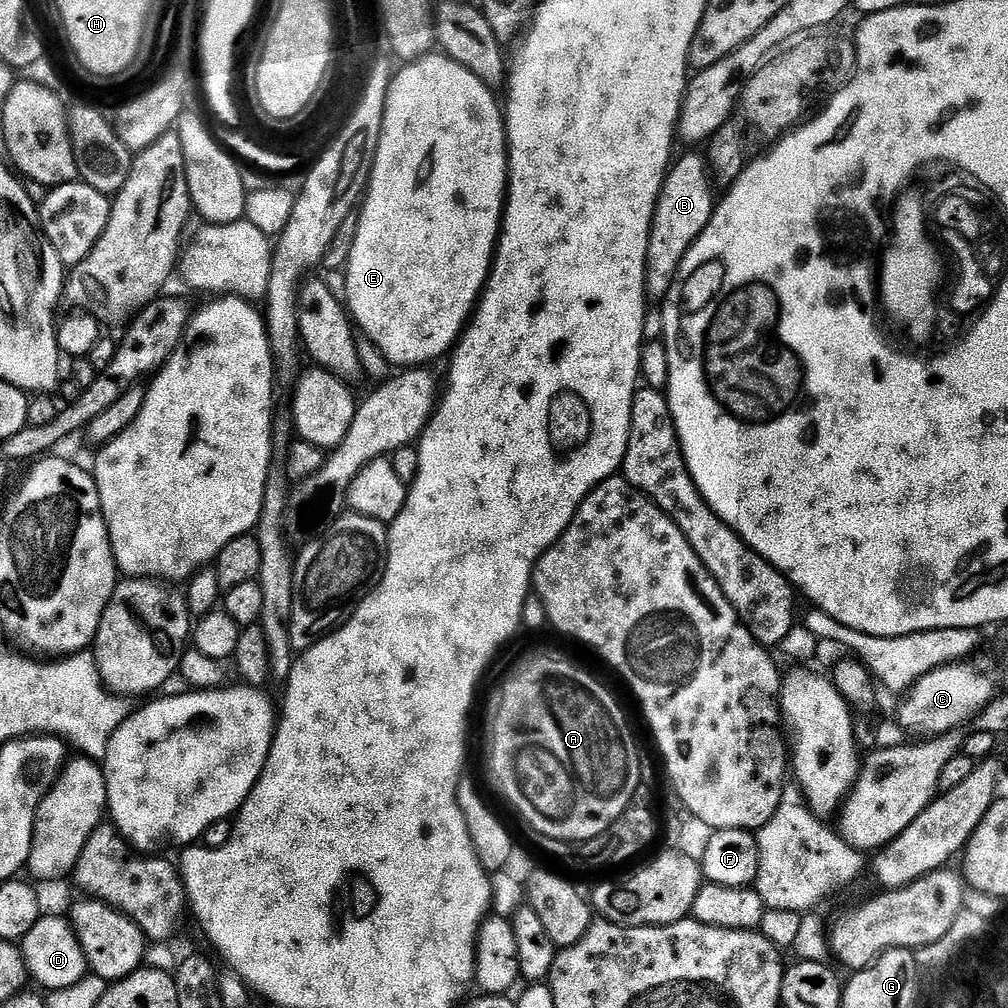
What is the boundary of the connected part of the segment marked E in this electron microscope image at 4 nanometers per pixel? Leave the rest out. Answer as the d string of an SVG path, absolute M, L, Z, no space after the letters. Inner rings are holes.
M443 54L421 56L403 65L400 73L391 77L391 84L385 98L384 121L381 124L379 144L374 149L376 161L371 161L372 181L366 185L366 199L359 209L357 237L354 238L344 276L346 307L354 321L355 327L368 335L368 340L392 364L400 366L424 366L427 360L436 360L455 345L463 333L478 301L484 291L484 285L492 271L494 253L498 237L502 231L504 206L508 191L508 142L506 139L506 120L502 108L496 105L493 89L487 88L470 70L454 62Z

